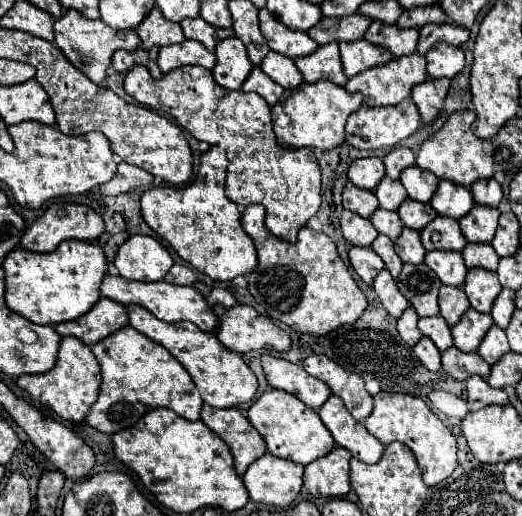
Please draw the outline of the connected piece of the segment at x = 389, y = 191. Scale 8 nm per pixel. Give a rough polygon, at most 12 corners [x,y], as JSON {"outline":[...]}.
{"outline":[[388,176],[374,190],[384,210],[398,210],[408,198],[404,186]]}

